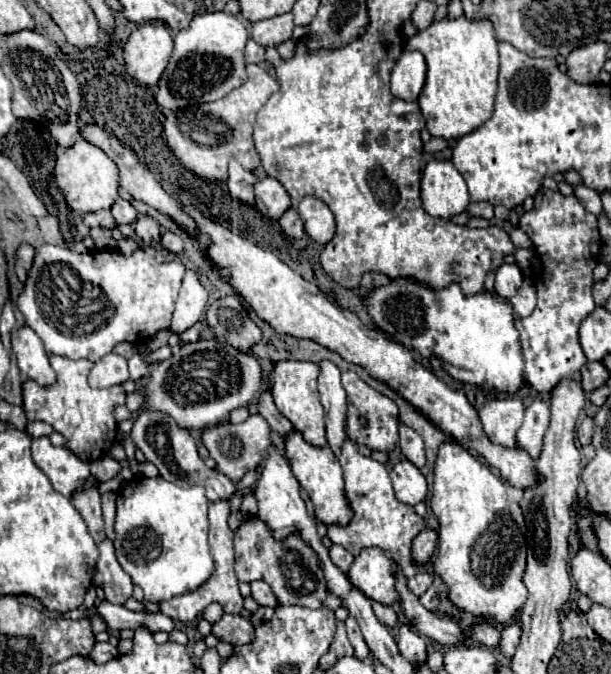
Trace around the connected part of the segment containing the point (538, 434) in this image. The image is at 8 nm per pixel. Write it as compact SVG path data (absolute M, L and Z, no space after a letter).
M535 400L527 410L525 410L525 420L523 426L517 432L517 444L521 450L525 450L533 460L539 458L541 446L543 446L543 436L549 426L549 404Z

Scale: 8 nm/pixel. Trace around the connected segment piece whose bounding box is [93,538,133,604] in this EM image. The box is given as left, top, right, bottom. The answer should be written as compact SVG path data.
M105 538L99 544L99 558L97 558L97 572L93 576L93 584L101 586L105 590L105 600L111 604L123 604L131 592L133 592L133 582L131 578L123 572L115 558L113 542Z

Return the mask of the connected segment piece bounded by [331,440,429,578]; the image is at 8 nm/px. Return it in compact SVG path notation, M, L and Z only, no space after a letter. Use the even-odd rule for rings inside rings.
M351 440L345 442L339 464L345 474L345 498L353 510L353 518L345 526L335 528L337 538L331 538L331 542L343 546L353 556L357 556L367 546L379 546L385 550L385 554L397 560L405 578L413 578L415 574L427 572L429 564L417 564L411 560L411 542L425 528L425 522L413 510L413 506L407 506L395 498L387 468L373 458L361 456L359 446Z

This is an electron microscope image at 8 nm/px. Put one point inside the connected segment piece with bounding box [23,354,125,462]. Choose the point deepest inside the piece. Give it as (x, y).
(82, 414)

